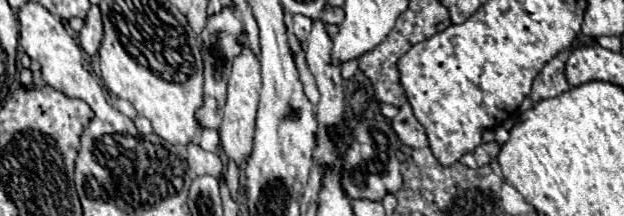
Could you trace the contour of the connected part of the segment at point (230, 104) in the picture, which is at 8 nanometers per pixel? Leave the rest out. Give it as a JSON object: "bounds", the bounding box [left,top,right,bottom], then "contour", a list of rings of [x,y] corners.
{"bounds":[219,32,261,164],"contour":[[[245,32],[241,34],[241,48],[243,48],[241,56],[235,56],[233,66],[231,66],[231,74],[229,74],[229,80],[227,80],[227,104],[225,104],[225,110],[223,110],[223,122],[219,126],[219,136],[221,136],[221,142],[223,142],[223,150],[237,164],[247,160],[249,152],[253,150],[255,112],[257,112],[259,92],[261,92],[259,58],[251,52]]]}

